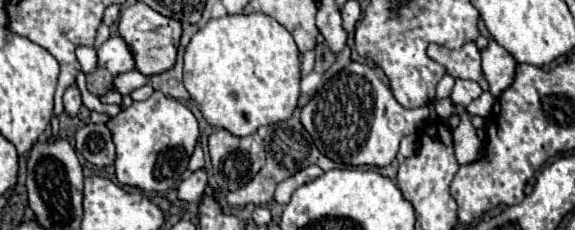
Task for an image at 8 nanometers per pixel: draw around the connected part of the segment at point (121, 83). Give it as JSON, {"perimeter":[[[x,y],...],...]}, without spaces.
{"perimeter":[[[137,69],[127,71],[127,73],[121,73],[121,75],[117,75],[113,79],[113,83],[115,83],[115,87],[119,89],[121,95],[129,95],[133,89],[147,85],[147,81],[149,81],[149,77],[143,75],[143,73],[139,73]]]}

